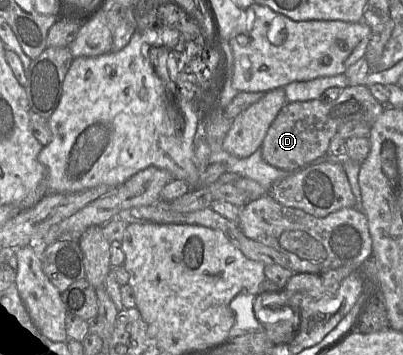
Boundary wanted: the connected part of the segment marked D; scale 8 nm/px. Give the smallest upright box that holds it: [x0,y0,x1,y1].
[260,85,385,172]

